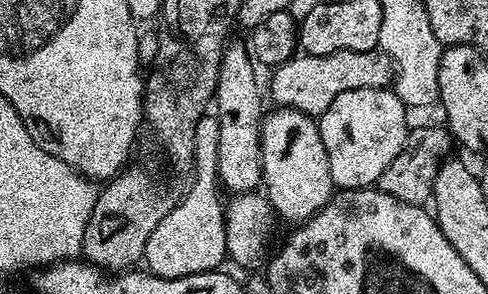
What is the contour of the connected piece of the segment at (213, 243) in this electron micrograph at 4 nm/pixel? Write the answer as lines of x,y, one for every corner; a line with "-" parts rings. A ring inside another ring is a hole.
217,116
201,117
196,123
193,144
192,183
184,199
179,204
177,202
170,212
166,213
164,219
156,225
155,230
148,237
148,243
145,244
145,255
142,261
147,272
156,277
184,278
192,274
215,272
221,262
227,258
225,204
223,198
220,199
222,189
218,180
219,139
220,125

